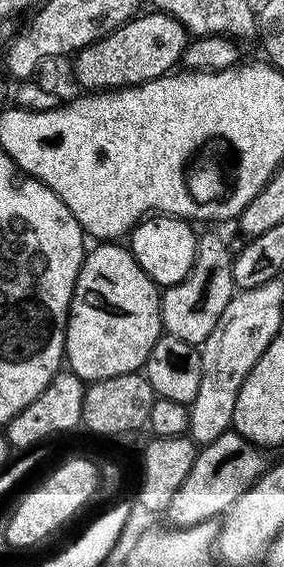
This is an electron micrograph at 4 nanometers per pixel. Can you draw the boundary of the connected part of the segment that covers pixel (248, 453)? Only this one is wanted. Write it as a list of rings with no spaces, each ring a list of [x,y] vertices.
[[[233,431],[221,433],[201,446],[194,454],[192,471],[188,471],[188,477],[180,483],[180,491],[176,491],[176,495],[172,495],[172,503],[168,503],[165,520],[170,520],[167,522],[171,526],[184,529],[205,520],[221,518],[232,503],[236,503],[236,499],[240,499],[240,495],[244,495],[244,491],[248,491],[266,472],[266,453],[265,448],[253,445]]]

